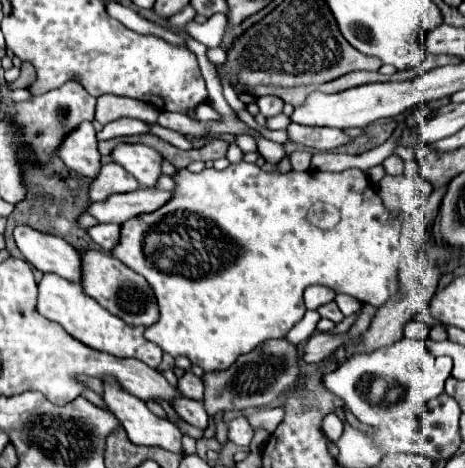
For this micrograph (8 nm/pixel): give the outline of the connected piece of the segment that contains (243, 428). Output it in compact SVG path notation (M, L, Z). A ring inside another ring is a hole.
M237 417L229 423L229 441L235 445L249 445L253 439L253 429L245 417Z

